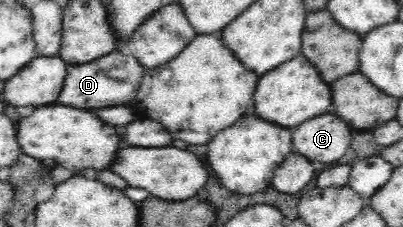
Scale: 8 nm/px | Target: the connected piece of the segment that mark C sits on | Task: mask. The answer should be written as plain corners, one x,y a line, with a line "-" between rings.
332,112
310,118
294,130
294,150
310,159
310,162
340,163
349,151
352,130
347,122
332,116

